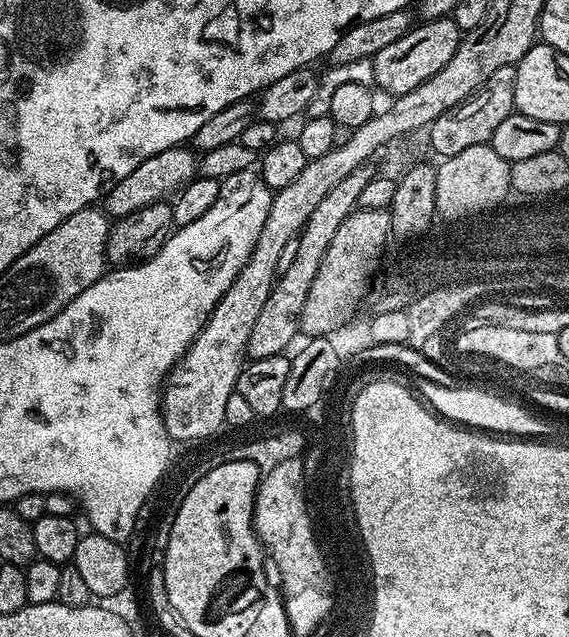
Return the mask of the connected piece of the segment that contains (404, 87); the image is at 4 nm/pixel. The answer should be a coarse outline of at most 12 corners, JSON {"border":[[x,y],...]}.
{"border":[[453,17],[422,21],[372,57],[389,96],[431,80],[459,48]]}

